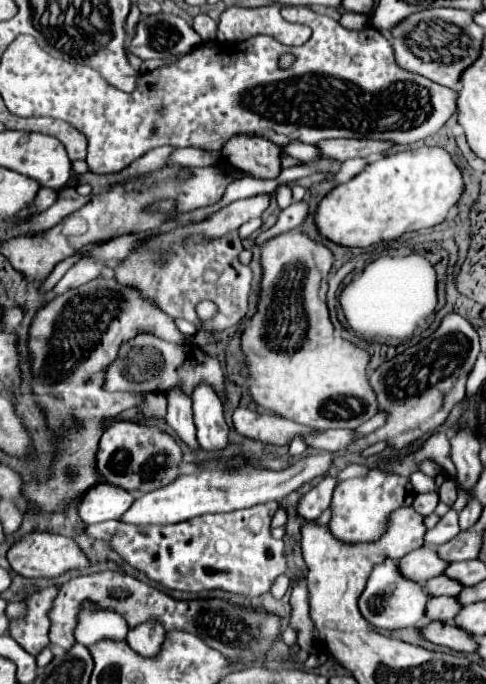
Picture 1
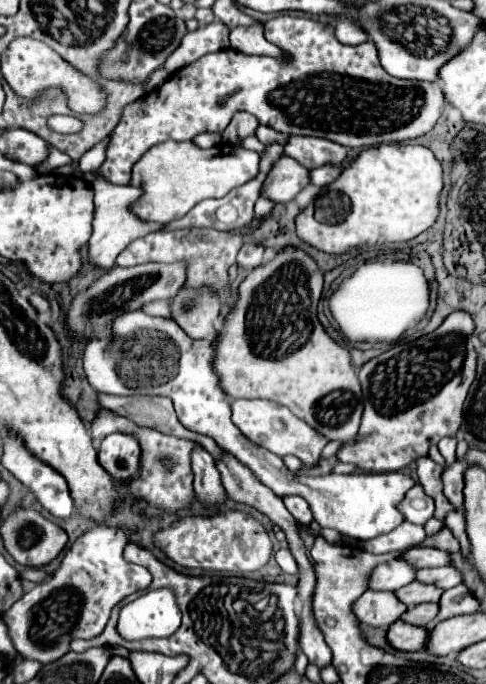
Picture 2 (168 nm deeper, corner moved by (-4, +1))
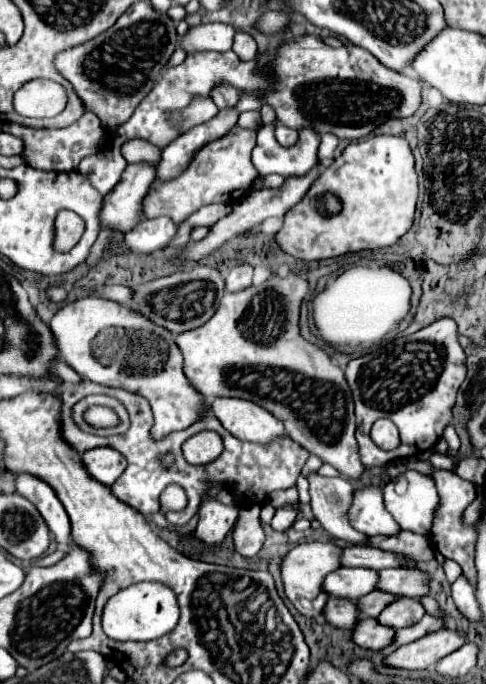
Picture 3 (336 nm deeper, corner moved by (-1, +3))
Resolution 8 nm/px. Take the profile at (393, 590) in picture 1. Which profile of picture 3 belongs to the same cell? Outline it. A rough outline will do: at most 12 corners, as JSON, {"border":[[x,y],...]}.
{"border":[[329,599],[323,619],[337,629],[353,629],[355,603]]}

